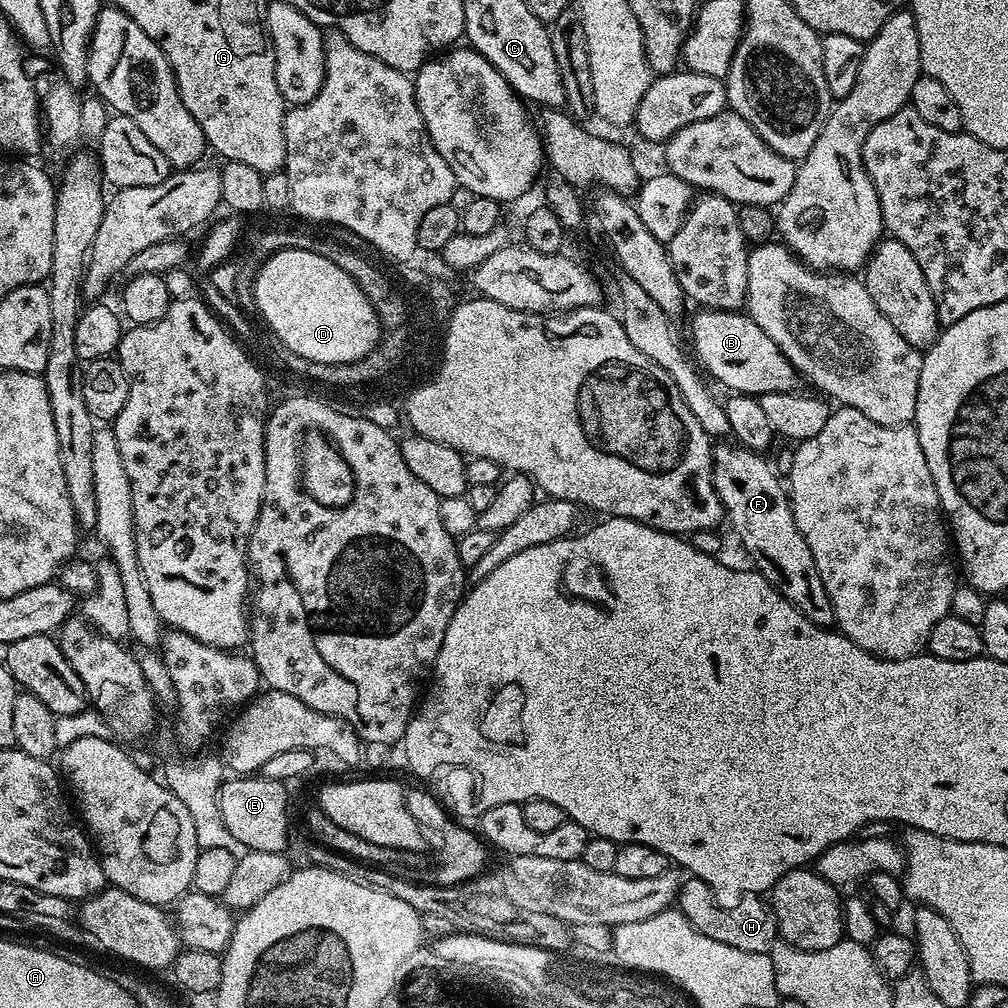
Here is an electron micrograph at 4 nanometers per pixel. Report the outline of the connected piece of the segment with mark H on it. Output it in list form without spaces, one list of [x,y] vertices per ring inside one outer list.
[[[687,877],[680,888],[676,904],[698,933],[744,952],[767,954],[777,943],[779,932],[771,905],[761,900],[757,893],[747,892],[736,903],[725,904],[710,890],[708,883],[696,877]]]

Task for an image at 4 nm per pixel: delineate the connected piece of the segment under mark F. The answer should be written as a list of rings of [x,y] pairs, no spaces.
[[[720,442],[713,447],[712,485],[724,507],[727,527],[732,527],[733,534],[740,539],[741,546],[756,563],[753,564],[755,571],[763,574],[770,586],[778,589],[803,616],[810,618],[810,622],[832,628],[836,622],[834,606],[830,602],[830,594],[826,594],[826,586],[822,586],[818,566],[814,566],[814,554],[810,554],[810,546],[806,546],[806,538],[802,538],[798,522],[794,522],[792,502],[781,477],[780,480],[776,477],[775,470],[764,459],[761,453],[751,452],[735,442]]]

